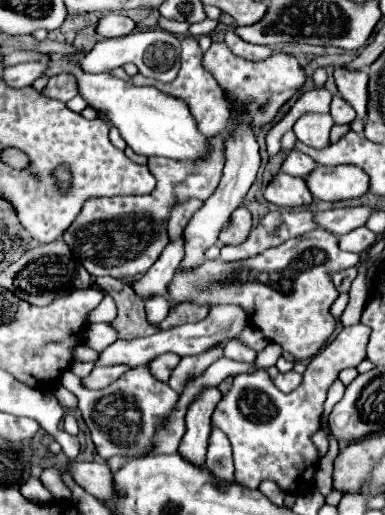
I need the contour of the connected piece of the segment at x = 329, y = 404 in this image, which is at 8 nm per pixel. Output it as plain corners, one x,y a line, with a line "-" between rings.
340,380
332,382
332,386
328,388
328,398
326,398
326,402
324,402
324,414
330,414
332,408
334,408
334,404
336,404
342,396
344,396
344,384
342,384

